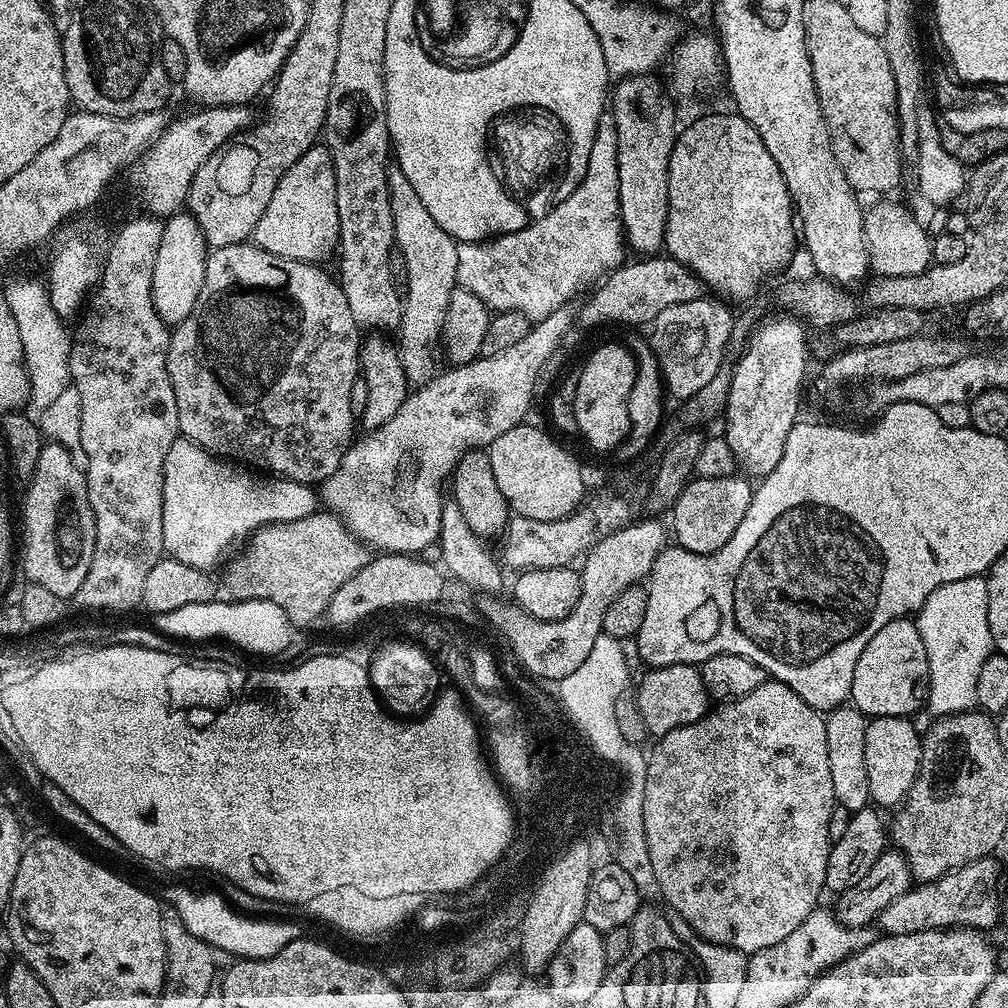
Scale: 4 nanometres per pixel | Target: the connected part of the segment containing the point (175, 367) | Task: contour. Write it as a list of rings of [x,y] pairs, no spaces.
[[[251,242],[222,246],[209,251],[206,278],[202,282],[198,302],[194,302],[194,310],[190,310],[188,317],[171,329],[168,341],[168,373],[174,386],[174,402],[178,402],[178,422],[180,436],[183,439],[193,440],[199,448],[205,448],[207,452],[225,461],[239,462],[241,465],[263,470],[276,478],[297,480],[303,484],[316,486],[329,480],[336,473],[342,458],[354,443],[350,389],[354,387],[354,382],[362,372],[360,366],[362,332],[354,314],[350,314],[350,302],[346,302],[346,294],[340,289],[339,283],[333,277],[331,280],[320,268],[323,267],[312,262],[278,258],[278,254],[270,254]]]

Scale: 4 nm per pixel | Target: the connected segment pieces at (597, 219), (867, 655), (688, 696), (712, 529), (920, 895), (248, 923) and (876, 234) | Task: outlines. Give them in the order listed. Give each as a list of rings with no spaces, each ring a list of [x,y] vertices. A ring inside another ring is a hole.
[[[610,114],[600,117],[598,130],[594,134],[594,146],[590,146],[590,162],[583,165],[583,171],[584,177],[581,180],[579,177],[578,183],[561,204],[552,204],[545,216],[537,220],[535,217],[522,230],[505,232],[503,236],[479,242],[457,243],[457,285],[470,290],[470,294],[478,294],[478,298],[482,298],[493,313],[521,312],[529,321],[535,322],[565,307],[568,299],[591,280],[599,281],[613,268],[625,263],[626,241],[618,202],[618,130]]]
[[[901,618],[886,622],[870,642],[866,642],[866,650],[862,650],[862,658],[854,666],[852,679],[851,703],[863,712],[865,717],[873,716],[906,716],[915,717],[915,712],[925,707],[928,698],[928,663],[926,662],[926,646],[922,646],[922,634],[918,634],[915,619]]]
[[[675,664],[653,668],[645,673],[636,688],[634,699],[644,719],[644,727],[651,735],[653,732],[653,737],[659,738],[684,724],[698,722],[709,712],[710,697],[700,677],[699,667]]]
[[[740,474],[726,478],[696,476],[689,480],[670,509],[670,532],[676,535],[675,543],[694,554],[710,554],[722,550],[722,546],[730,542],[734,530],[738,530],[738,522],[746,518],[753,491],[753,485]]]
[[[992,858],[975,860],[958,870],[947,872],[941,880],[917,883],[906,894],[894,898],[886,910],[882,910],[878,918],[879,931],[897,936],[935,928],[995,929],[1000,923],[1002,893],[996,889],[996,883],[1000,880],[1000,868],[994,861]]]
[[[170,886],[162,895],[163,901],[176,912],[185,923],[186,930],[202,939],[219,953],[232,954],[234,958],[265,960],[273,957],[290,942],[303,937],[301,926],[295,920],[273,920],[257,918],[236,911],[221,893],[194,892],[182,886]]]
[[[884,198],[881,204],[870,207],[864,213],[864,237],[868,243],[868,262],[873,273],[882,276],[923,276],[924,271],[933,263],[932,236],[923,223],[919,224],[910,213],[894,201]]]

